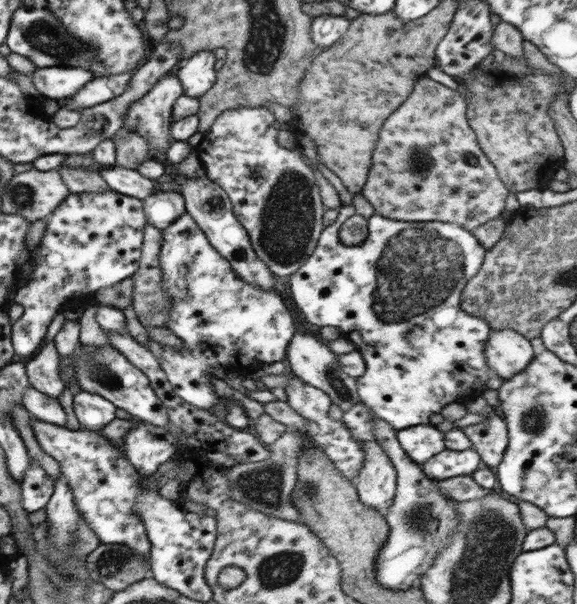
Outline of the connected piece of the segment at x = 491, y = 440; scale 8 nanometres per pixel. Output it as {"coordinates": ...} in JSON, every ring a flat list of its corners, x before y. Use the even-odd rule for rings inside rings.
{"coordinates":[[482,396,471,398,471,401,473,402,466,406,467,411,487,418,486,421,465,427,463,431,471,439,472,448,477,451,487,468,497,467,508,445,506,422]]}

